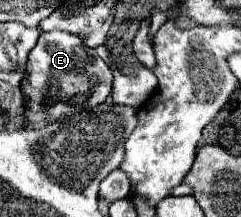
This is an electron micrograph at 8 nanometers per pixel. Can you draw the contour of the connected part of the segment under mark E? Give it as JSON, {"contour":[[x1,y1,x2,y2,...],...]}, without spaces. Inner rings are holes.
{"contour":[[47,31,41,33,37,45,29,53,27,71,23,79,23,95,27,99,25,117,29,127,39,127,53,123,55,119,69,117,75,107,93,109,101,105,107,95,111,95,113,75,95,49,83,45,83,41,67,31],[31,99,41,99,37,109,31,107]]}

